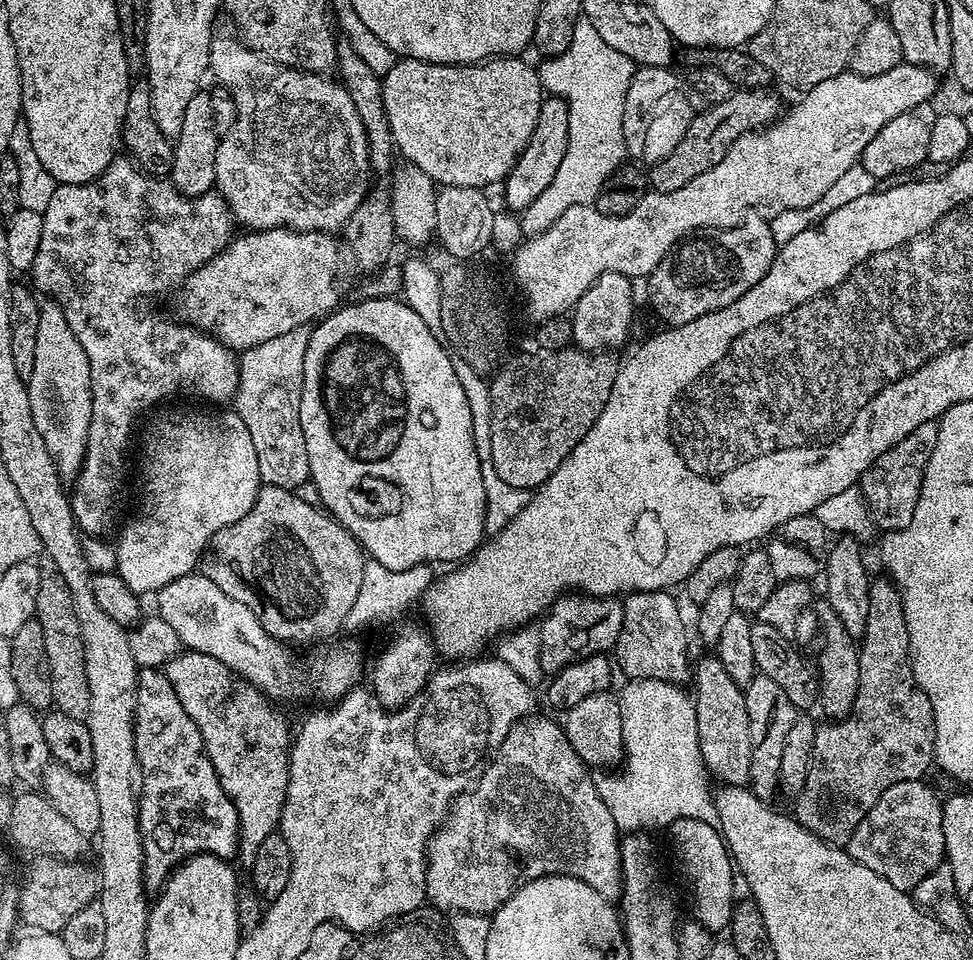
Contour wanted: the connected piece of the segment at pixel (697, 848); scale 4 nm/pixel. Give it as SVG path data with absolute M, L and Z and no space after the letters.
M678 818L670 826L671 832L676 856L680 859L680 868L688 879L689 890L692 891L691 919L706 926L714 934L723 933L732 920L734 865L732 857L728 855L728 845L725 844L720 829L698 818Z

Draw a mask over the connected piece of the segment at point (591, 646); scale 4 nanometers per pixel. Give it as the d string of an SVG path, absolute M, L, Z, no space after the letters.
M569 592L558 597L538 624L539 671L555 674L587 656L611 653L622 630L623 613L624 601L615 596L589 596L579 592Z

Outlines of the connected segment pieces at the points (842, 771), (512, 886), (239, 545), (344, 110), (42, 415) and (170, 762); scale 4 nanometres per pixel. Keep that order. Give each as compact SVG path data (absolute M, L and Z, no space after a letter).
M873 579L868 585L870 615L866 618L866 630L858 640L858 698L854 698L854 706L843 720L824 722L817 727L810 770L806 770L806 786L802 786L802 790L794 798L796 821L806 830L813 832L819 840L837 846L847 845L855 828L866 818L867 812L890 786L927 777L928 767L933 767L936 754L934 714L930 698L926 698L926 694L914 678L904 603L891 579L883 579Z
M533 714L525 719L519 720L508 729L506 738L496 749L494 755L487 761L486 767L479 773L478 779L473 783L468 791L456 797L452 802L452 807L443 824L437 828L432 839L428 842L428 865L426 866L426 900L431 907L444 914L482 914L488 916L496 911L511 898L522 886L534 882L538 878L547 876L569 876L578 878L578 882L586 882L598 894L602 894L604 899L612 902L620 895L620 842L622 833L614 822L614 814L602 802L602 798L596 789L597 781L588 777L589 769L586 767L580 755L570 746L568 736L563 727L552 720L547 720L544 716Z
M264 484L250 511L242 514L238 522L212 535L202 557L202 575L210 578L222 594L234 598L234 602L242 602L275 640L289 646L312 644L345 627L347 615L361 589L366 561L366 553L357 540L313 504L291 488Z
M220 34L213 35L212 37L212 49L210 50L210 62L212 63L210 72L214 77L216 75L215 83L221 88L228 88L230 94L234 98L234 106L238 106L238 118L234 122L234 126L230 126L230 130L223 133L220 137L220 145L218 146L218 158L216 159L216 186L215 191L219 192L228 204L228 209L232 212L233 221L237 225L245 224L245 229L253 232L261 232L262 230L270 230L271 228L292 228L296 232L326 232L329 234L335 233L337 230L343 229L344 223L350 218L350 214L354 214L354 210L358 210L358 206L362 202L362 198L368 192L370 187L370 169L368 167L368 143L366 142L366 130L362 126L362 118L358 118L358 110L354 106L354 102L350 98L350 94L344 89L344 85L337 82L335 79L329 78L324 74L317 74L314 72L301 72L298 68L289 68L283 64L277 64L275 59L269 58L267 55L261 54L248 47L243 40L237 38L235 35L232 36L220 36Z
M51 298L40 300L38 314L38 339L34 350L34 374L26 382L30 398L30 414L34 414L34 426L50 450L50 458L56 463L61 478L74 478L86 454L86 442L90 434L92 391L90 390L90 358L82 350L82 342L74 338L62 306Z
M142 668L136 690L136 763L138 765L138 826L144 851L144 886L159 890L169 876L192 856L216 856L231 861L240 846L240 823L234 802L222 790L222 782L204 749L198 726L182 710L170 678L159 668Z

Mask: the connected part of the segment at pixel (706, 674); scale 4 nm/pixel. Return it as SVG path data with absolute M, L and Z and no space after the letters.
M714 654L695 661L691 683L696 683L694 703L698 722L698 746L705 769L713 777L720 779L721 785L737 784L744 786L750 778L750 718L746 714L744 688L726 674L726 666Z

